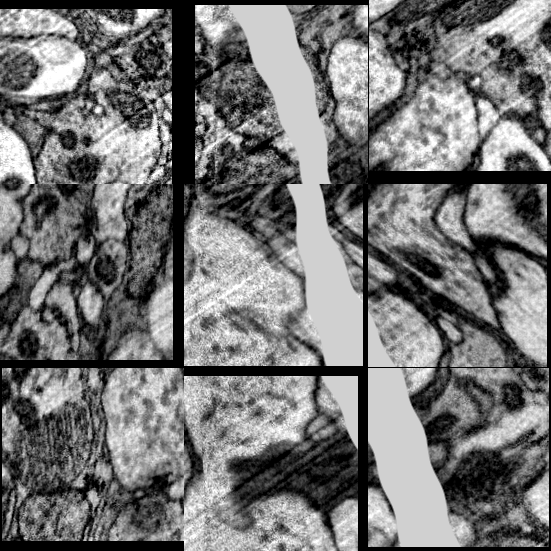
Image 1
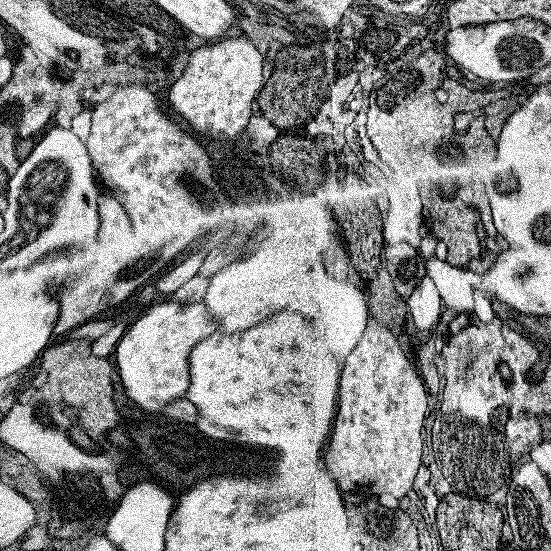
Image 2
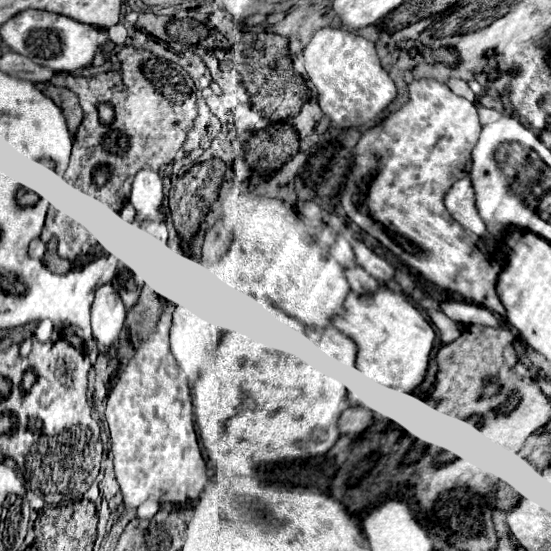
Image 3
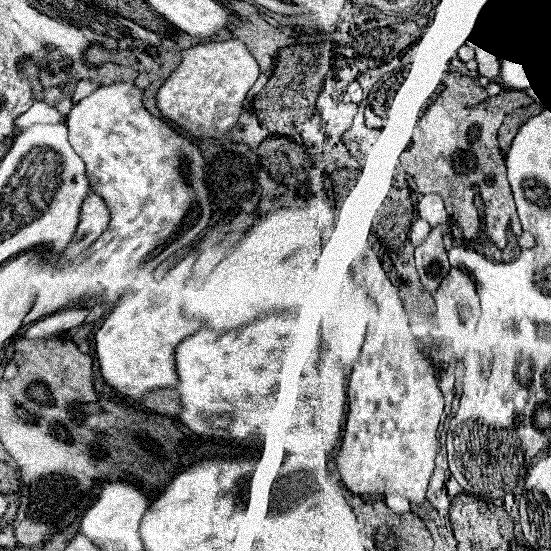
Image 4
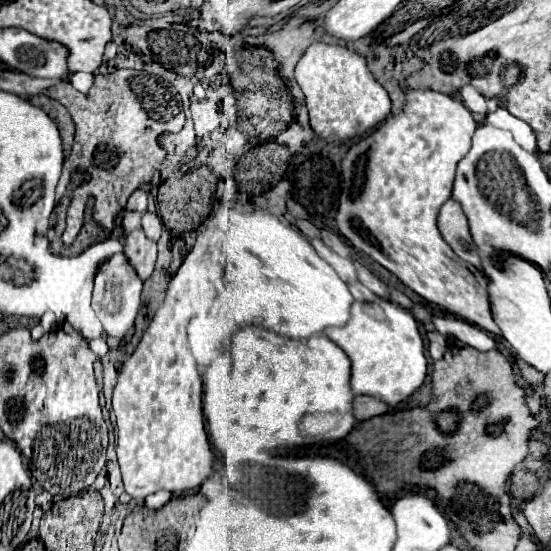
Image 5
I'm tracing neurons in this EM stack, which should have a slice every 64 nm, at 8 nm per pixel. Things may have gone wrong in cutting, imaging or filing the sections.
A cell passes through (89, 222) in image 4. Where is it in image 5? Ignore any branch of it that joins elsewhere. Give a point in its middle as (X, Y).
(453, 224)

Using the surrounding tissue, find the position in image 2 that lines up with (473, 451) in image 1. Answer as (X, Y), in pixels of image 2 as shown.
(88, 467)

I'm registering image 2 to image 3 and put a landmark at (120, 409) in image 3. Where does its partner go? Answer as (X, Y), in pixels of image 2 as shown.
(413, 398)

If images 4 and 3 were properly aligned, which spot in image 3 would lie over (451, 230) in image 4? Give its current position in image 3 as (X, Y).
(127, 212)

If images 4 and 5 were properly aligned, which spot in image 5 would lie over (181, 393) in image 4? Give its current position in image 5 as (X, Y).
(348, 398)

